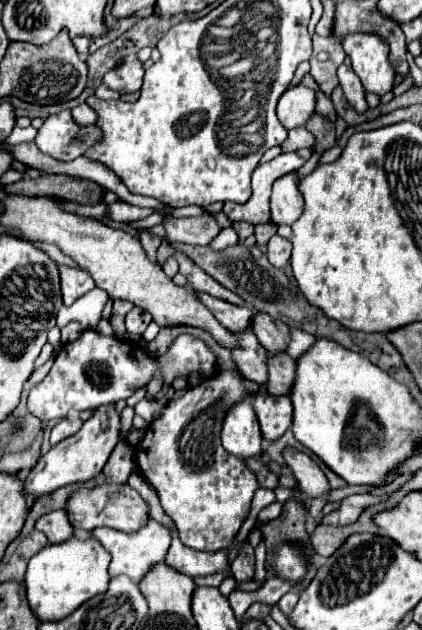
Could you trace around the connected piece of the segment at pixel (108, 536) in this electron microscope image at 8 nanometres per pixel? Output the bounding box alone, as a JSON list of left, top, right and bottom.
[90,519,170,583]

